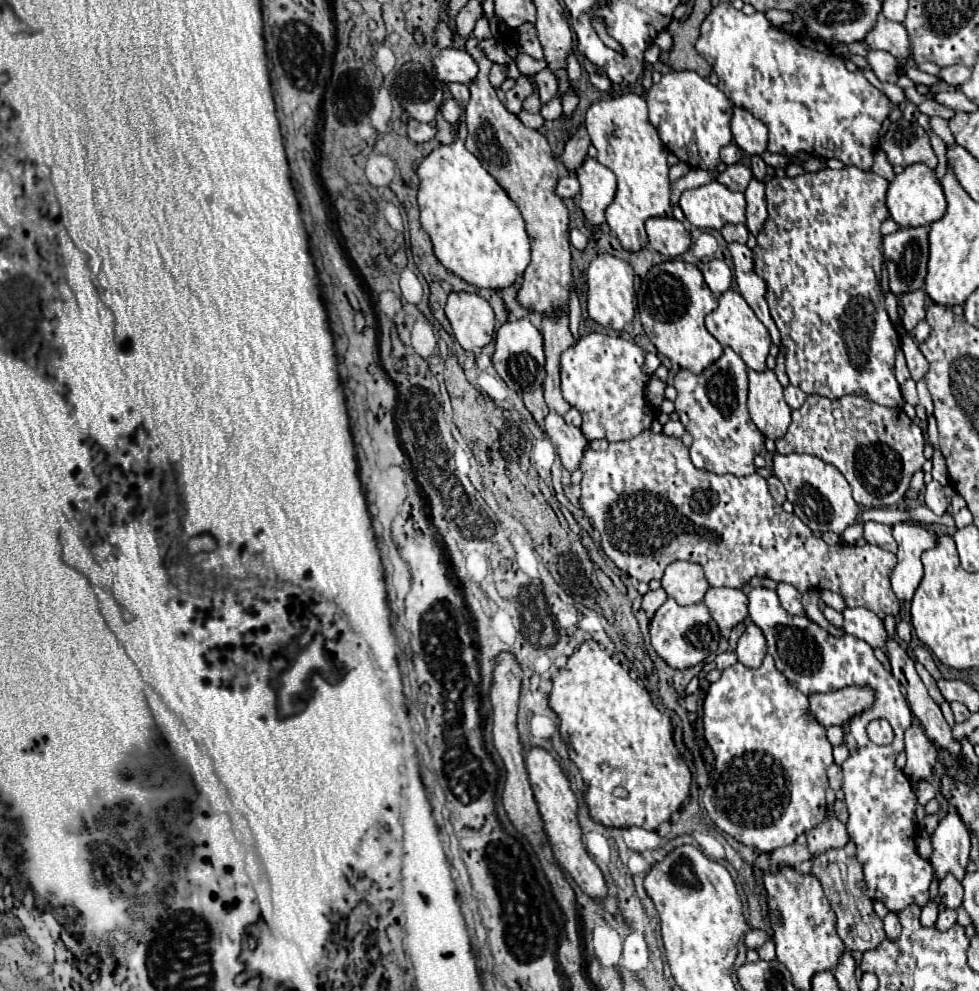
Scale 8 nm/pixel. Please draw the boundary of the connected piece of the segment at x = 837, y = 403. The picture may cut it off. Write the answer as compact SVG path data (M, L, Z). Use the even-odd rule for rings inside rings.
M809 395L801 409L793 411L793 421L789 425L789 431L783 439L775 441L777 453L791 455L791 453L807 453L817 455L825 463L837 467L841 475L847 479L847 483L853 489L853 499L863 507L887 507L905 497L905 491L909 489L909 481L915 471L921 469L925 463L923 457L923 431L907 419L907 415L899 409L887 409L877 403L871 403L863 397L847 395L841 399L827 399L821 395Z

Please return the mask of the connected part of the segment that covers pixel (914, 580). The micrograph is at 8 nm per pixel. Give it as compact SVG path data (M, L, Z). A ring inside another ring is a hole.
M905 521L893 525L893 537L899 545L899 551L897 551L897 565L891 575L891 585L901 601L911 601L923 577L921 553L937 547L939 535L927 525Z

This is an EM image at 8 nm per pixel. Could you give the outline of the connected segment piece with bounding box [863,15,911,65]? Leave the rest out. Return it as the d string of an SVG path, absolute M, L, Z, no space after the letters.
M885 15L877 17L877 25L867 33L863 43L869 49L889 51L901 65L905 65L911 59L911 43L907 29L903 27L903 23L885 19Z

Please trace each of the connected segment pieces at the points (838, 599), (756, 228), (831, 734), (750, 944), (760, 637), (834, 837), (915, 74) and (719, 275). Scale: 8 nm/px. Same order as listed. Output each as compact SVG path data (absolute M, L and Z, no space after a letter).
M822 590L820 597L827 606L838 612L842 612L847 607L844 599L838 593L829 590Z
M751 179L749 187L745 189L745 199L747 199L747 223L745 223L745 227L749 229L751 235L757 235L767 219L763 183Z
M829 727L827 729L827 739L829 743L835 747L835 745L843 745L845 743L845 729L843 727Z
M751 929L747 935L745 935L745 945L747 949L757 949L761 947L761 943L765 943L769 939L769 935L763 931L763 929Z
M749 623L737 643L739 661L749 669L757 669L761 665L765 653L767 653L767 643L765 643L763 631L757 625Z
M829 793L827 807L829 807L827 809L829 815L825 817L825 821L807 833L807 843L809 843L811 855L819 855L819 853L833 849L833 847L845 847L845 843L849 841L847 827L835 815L833 793Z
M917 68L907 69L905 75L915 83L925 84L927 86L936 85L941 81L939 77L924 73Z
M719 259L707 261L701 265L701 273L703 273L705 283L709 285L709 289L713 291L715 297L719 297L731 285L731 269L725 261L719 261Z

